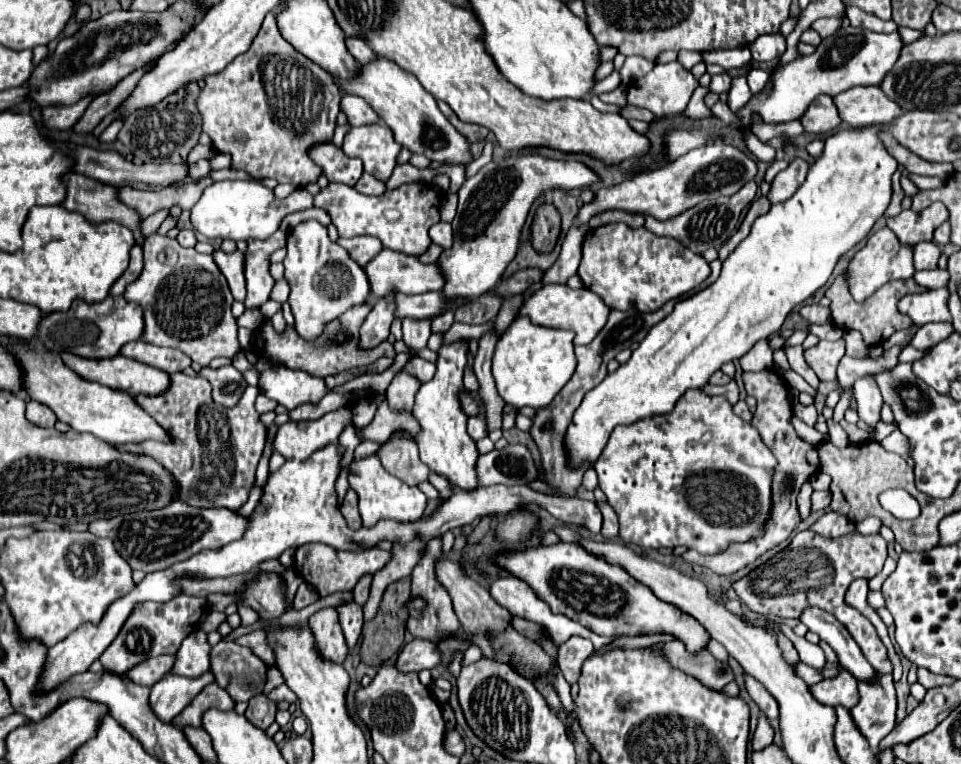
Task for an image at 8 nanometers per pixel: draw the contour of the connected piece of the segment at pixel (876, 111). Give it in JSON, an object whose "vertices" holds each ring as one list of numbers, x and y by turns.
{"vertices":[[854,86,836,94,834,104,840,118,852,128,890,124,898,114,902,114,902,108,886,98,880,86]]}

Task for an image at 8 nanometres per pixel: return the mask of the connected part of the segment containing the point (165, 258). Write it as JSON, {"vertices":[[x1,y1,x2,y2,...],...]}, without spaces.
{"vertices":[[160,234,148,236,142,248,144,248,144,270,132,284,126,286,124,292,126,300,140,304,144,310,144,332,140,340,156,346,178,348,200,366,206,366,212,358,218,356,232,358,240,348,236,338,238,326,236,326,236,318,230,312,232,294,214,258,208,254,200,254,194,248,182,248,174,238,160,236]]}

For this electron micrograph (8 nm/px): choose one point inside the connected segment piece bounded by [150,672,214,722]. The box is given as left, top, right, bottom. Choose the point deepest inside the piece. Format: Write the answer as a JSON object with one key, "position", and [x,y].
{"position":[169,696]}

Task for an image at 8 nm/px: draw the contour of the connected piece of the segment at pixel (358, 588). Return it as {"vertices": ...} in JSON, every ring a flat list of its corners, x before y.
{"vertices":[[364,574,362,576,362,582,358,582,354,586,354,600,358,604,364,604,368,600,368,592,370,592,370,584,372,584,372,576,370,574]]}

